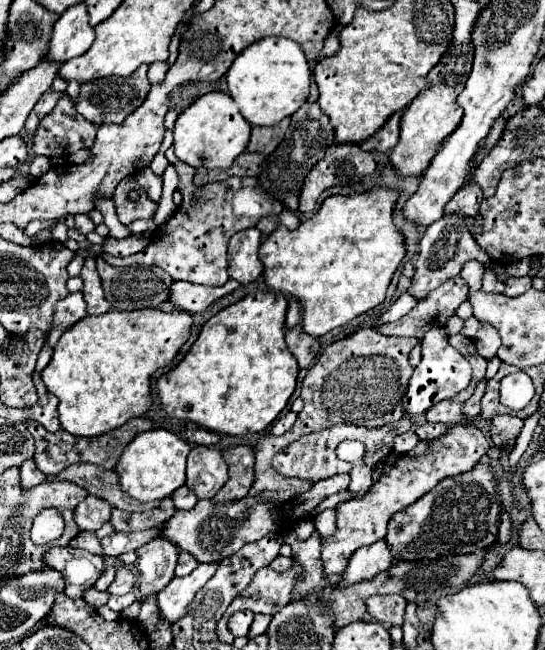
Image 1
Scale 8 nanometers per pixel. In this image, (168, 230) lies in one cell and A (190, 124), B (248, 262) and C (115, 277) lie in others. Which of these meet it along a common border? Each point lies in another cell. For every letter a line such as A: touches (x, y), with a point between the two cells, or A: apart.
A: touches (187, 164)
B: touches (245, 229)
C: touches (137, 264)

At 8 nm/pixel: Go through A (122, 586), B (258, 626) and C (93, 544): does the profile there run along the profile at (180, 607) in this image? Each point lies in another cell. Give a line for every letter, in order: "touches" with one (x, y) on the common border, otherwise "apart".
A: apart
B: apart
C: apart

